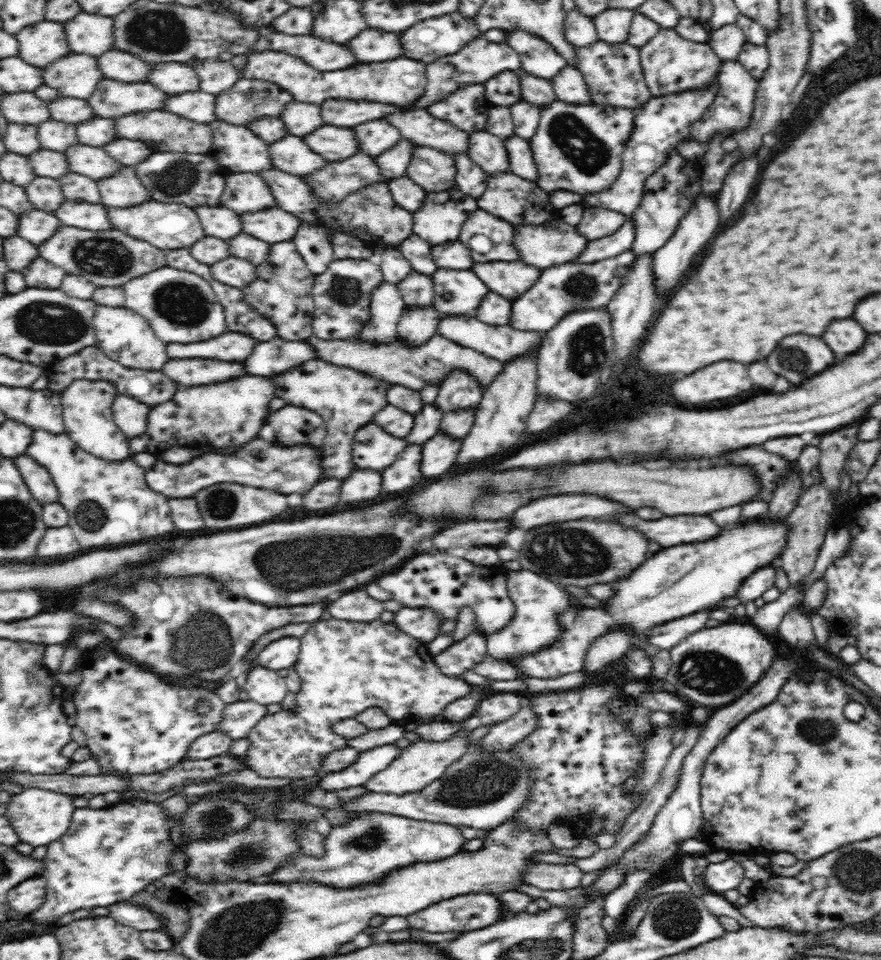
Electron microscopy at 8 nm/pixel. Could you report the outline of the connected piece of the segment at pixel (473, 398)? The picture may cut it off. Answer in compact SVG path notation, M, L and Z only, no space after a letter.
M454 369L443 380L434 405L447 413L458 409L476 408L482 398L480 381L462 369Z

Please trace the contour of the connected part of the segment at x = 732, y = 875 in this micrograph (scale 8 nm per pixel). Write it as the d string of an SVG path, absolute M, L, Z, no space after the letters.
M728 858L720 864L708 864L708 868L704 872L704 882L710 892L723 894L740 886L740 882L744 878L743 873L742 866Z

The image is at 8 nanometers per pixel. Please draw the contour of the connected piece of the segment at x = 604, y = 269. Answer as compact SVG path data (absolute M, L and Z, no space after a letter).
M630 250L594 264L564 262L541 272L540 278L520 298L511 301L509 325L516 330L548 332L566 314L576 309L604 309L616 296L623 276L633 267L637 254Z

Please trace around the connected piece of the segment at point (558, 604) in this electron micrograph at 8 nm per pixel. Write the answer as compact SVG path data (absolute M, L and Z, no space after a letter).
M520 569L507 572L507 591L512 599L515 613L504 628L486 635L487 656L493 660L512 664L516 658L534 656L562 642L561 624L557 618L568 608L577 605L574 598L568 598L564 586L535 572Z

